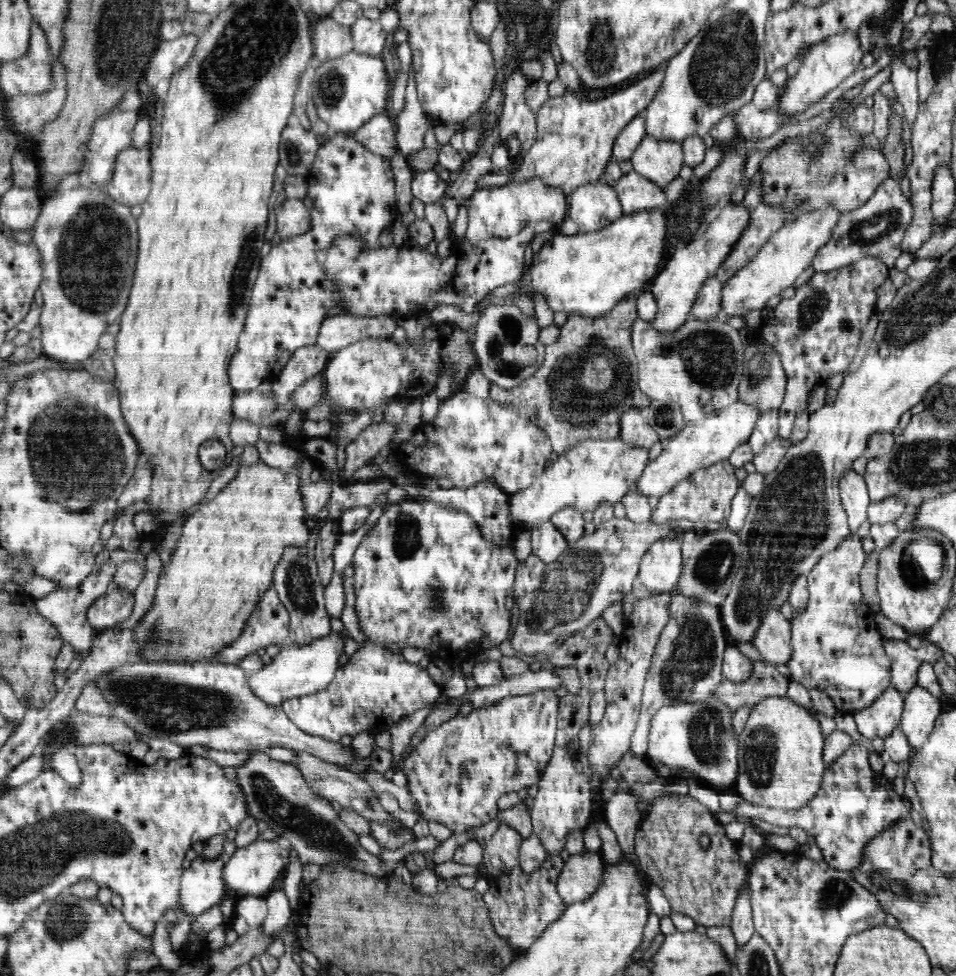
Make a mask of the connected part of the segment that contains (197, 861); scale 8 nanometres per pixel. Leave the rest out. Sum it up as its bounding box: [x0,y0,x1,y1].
[179,856,225,921]

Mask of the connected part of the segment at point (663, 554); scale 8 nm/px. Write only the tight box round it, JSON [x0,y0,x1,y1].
[640,539,682,594]

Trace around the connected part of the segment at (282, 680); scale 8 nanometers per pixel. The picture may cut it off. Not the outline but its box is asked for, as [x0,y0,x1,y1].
[248,630,346,707]

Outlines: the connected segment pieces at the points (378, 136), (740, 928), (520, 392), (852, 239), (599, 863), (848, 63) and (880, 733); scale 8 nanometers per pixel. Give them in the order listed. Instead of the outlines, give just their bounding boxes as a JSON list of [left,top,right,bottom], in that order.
[[350,114,396,160],[731,879,755,946],[489,294,638,454],[811,179,914,273],[556,849,604,905],[774,33,864,114],[853,686,904,738]]

